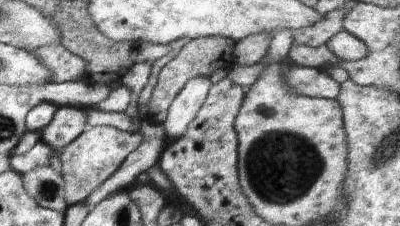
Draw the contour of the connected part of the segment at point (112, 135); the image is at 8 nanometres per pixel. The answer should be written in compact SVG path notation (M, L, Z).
M95 126L81 133L59 153L68 205L85 202L87 196L117 171L125 158L142 142L139 131L129 133L109 126Z

